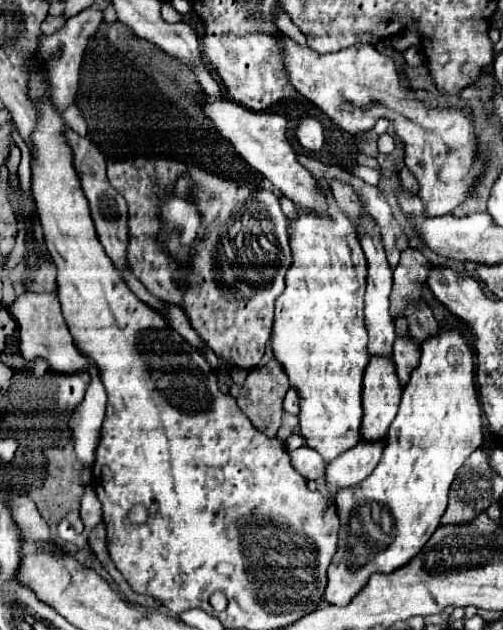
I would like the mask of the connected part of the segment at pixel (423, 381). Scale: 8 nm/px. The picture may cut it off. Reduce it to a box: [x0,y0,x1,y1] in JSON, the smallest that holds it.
[324,331,482,605]

